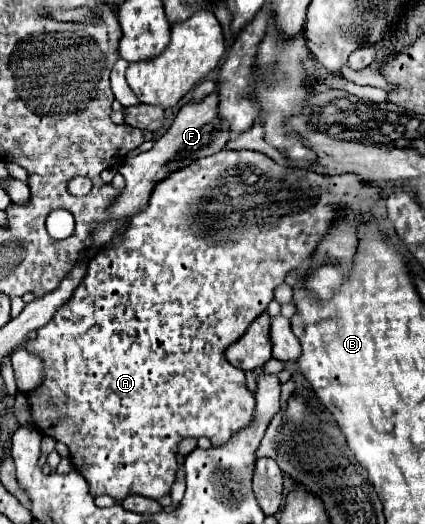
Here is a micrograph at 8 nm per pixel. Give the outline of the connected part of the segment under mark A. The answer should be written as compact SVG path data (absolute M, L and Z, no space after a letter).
M223 148L213 156L201 158L189 164L189 168L173 172L171 176L167 176L167 180L163 180L163 184L155 186L147 212L131 216L131 224L123 228L123 236L115 236L115 240L107 244L107 248L103 248L103 252L99 252L95 260L91 260L83 284L73 292L73 298L67 300L63 308L59 308L57 318L39 328L37 338L27 342L27 350L39 354L45 360L43 384L31 394L27 394L35 424L39 432L69 446L71 452L69 460L73 462L77 472L87 480L89 492L93 496L109 494L121 502L131 494L143 494L147 498L159 500L171 492L171 486L175 482L177 444L183 438L207 436L211 440L211 446L223 446L239 430L251 424L255 412L255 396L245 386L245 372L231 366L225 360L223 356L225 348L235 340L239 340L243 332L249 328L249 324L267 308L267 304L273 300L275 286L281 284L291 270L307 266L307 260L315 250L315 240L319 240L319 232L323 232L323 228L327 228L327 220L331 220L331 206L335 208L335 204L347 204L349 208L367 212L377 196L379 190L371 188L367 182L351 174L321 176L311 170L295 170L279 166L275 160L271 160L261 152L229 150L229 148Z

